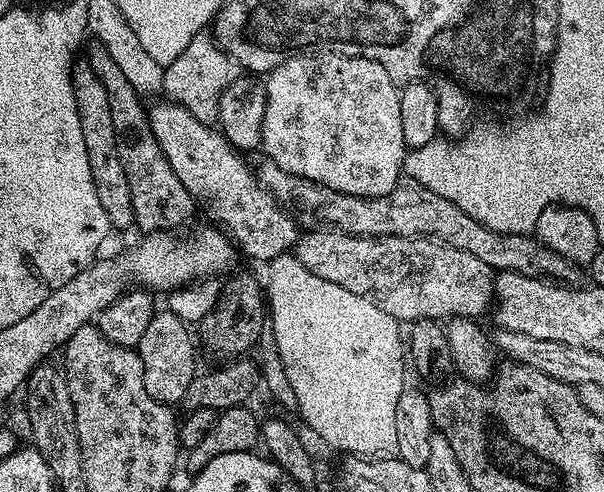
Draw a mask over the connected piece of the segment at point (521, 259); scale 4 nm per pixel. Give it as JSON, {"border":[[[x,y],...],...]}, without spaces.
{"border":[[[266,156],[260,157],[253,169],[259,182],[271,191],[284,210],[290,212],[296,223],[308,231],[335,230],[339,234],[352,234],[362,238],[380,238],[381,236],[401,236],[402,238],[434,238],[453,248],[461,248],[469,252],[469,256],[477,256],[477,260],[485,260],[492,271],[512,270],[521,276],[540,278],[542,282],[553,282],[561,286],[578,287],[584,271],[575,263],[565,260],[565,256],[557,256],[553,248],[545,248],[538,238],[530,234],[502,234],[493,232],[493,228],[485,228],[473,216],[465,216],[457,204],[445,200],[445,196],[437,196],[437,192],[429,192],[429,188],[414,184],[400,184],[393,192],[376,198],[362,198],[345,192],[337,192],[325,184],[317,184],[313,180],[305,180],[301,176],[293,176]]]}

